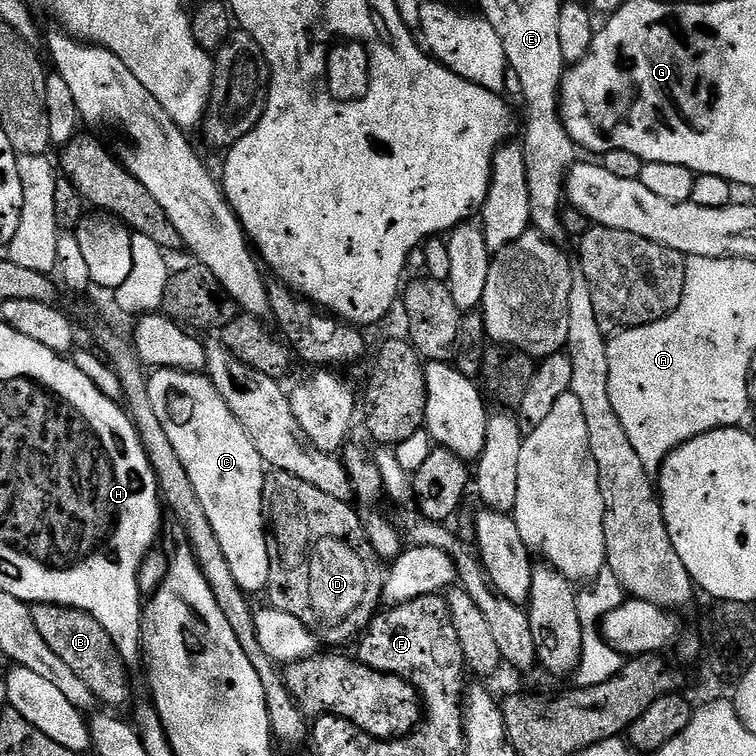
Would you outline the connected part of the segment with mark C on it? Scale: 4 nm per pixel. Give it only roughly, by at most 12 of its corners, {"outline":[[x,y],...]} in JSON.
{"outline":[[155,369],[150,406],[230,562],[270,578],[266,465],[207,375]]}

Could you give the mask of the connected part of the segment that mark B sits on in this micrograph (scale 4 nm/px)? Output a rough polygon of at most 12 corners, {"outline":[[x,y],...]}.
{"outline":[[31,605],[46,646],[104,704],[128,700],[128,672],[89,612]]}

